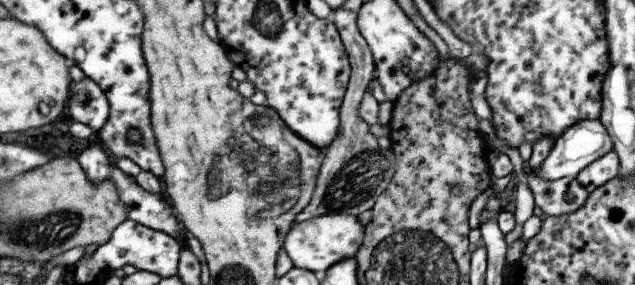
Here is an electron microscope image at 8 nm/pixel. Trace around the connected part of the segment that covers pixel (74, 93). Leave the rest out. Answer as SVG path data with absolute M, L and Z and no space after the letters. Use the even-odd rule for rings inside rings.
M90 78L70 84L67 102L70 116L75 121L89 125L96 134L109 118L110 106L102 88Z

